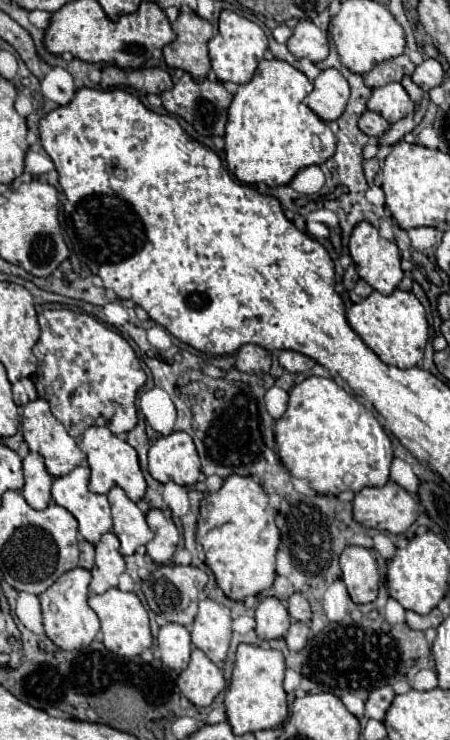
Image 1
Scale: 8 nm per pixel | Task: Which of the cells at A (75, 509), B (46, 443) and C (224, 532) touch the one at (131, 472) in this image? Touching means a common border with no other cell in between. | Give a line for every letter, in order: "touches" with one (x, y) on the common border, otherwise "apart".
A: touches (88, 482)
B: touches (82, 451)
C: apart

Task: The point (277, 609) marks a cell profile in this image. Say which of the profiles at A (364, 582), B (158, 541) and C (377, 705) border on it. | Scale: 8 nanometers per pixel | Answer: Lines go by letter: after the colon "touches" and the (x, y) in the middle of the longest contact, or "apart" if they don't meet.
A: apart
B: apart
C: apart

